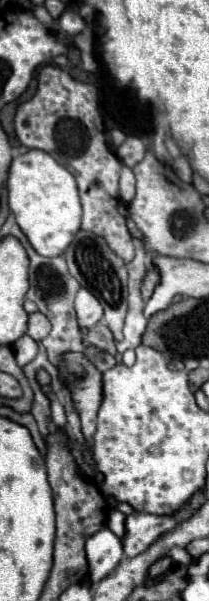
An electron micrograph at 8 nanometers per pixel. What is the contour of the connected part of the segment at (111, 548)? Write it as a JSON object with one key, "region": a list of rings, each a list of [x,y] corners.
{"region":[[[103,527],[85,541],[85,553],[89,563],[89,581],[97,583],[107,577],[123,559],[121,539]]]}

